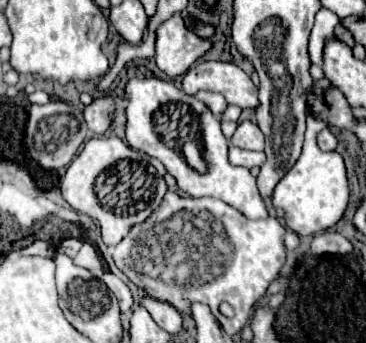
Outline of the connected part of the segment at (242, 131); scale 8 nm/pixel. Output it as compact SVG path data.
M242 121L230 141L236 147L242 149L252 149L252 151L264 151L264 135L260 131L260 127L252 121Z

